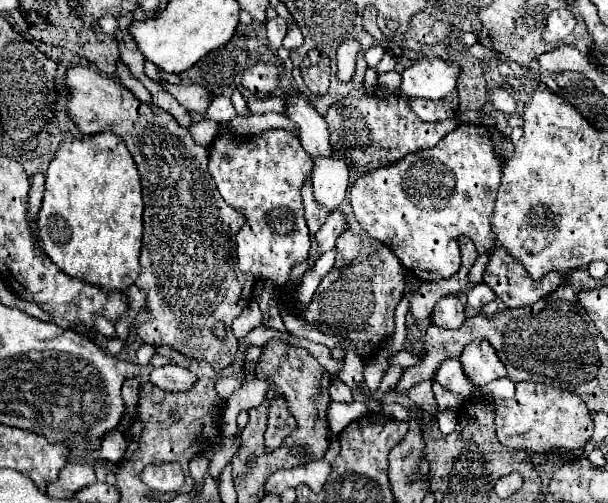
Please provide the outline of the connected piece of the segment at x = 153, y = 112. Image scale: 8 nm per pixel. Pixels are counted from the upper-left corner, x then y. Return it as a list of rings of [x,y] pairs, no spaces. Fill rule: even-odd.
[[[70,66],[66,70],[66,88],[70,92],[70,100],[66,104],[66,112],[70,120],[80,128],[82,134],[96,134],[104,130],[112,130],[122,136],[142,178],[144,192],[144,238],[142,238],[142,256],[140,256],[140,276],[136,286],[148,294],[146,310],[152,312],[152,322],[142,324],[136,332],[144,342],[164,344],[186,358],[204,360],[218,373],[232,364],[238,340],[230,330],[232,320],[252,302],[252,290],[256,284],[254,276],[244,272],[236,272],[236,232],[244,226],[244,212],[238,208],[230,208],[220,196],[212,176],[208,176],[208,150],[194,142],[188,128],[182,128],[172,114],[162,108],[148,106],[140,102],[130,90],[126,90],[120,82],[114,82],[90,68]],[[216,322],[224,324],[226,338],[218,338],[212,334],[212,326]],[[178,324],[192,324],[190,330],[180,330]]]

